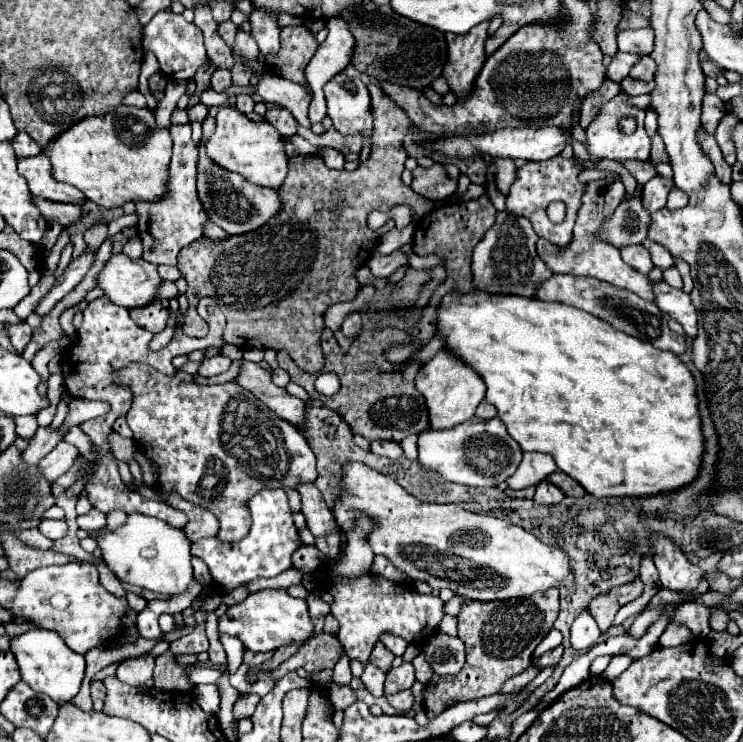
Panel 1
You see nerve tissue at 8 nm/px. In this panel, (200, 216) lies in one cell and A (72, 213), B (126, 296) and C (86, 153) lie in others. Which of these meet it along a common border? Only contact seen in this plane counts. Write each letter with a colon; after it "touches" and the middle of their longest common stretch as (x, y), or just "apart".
A: apart
B: touches (148, 261)
C: touches (166, 175)

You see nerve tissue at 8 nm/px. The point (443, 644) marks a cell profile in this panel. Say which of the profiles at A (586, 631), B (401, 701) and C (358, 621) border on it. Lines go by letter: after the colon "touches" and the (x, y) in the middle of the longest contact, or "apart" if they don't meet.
A: apart
B: apart
C: touches (428, 638)

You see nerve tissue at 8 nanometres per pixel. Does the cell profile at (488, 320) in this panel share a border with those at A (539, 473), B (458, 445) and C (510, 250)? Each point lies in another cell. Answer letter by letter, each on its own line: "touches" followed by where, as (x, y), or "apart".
A: touches (545, 453)
B: touches (510, 434)
C: touches (502, 294)

